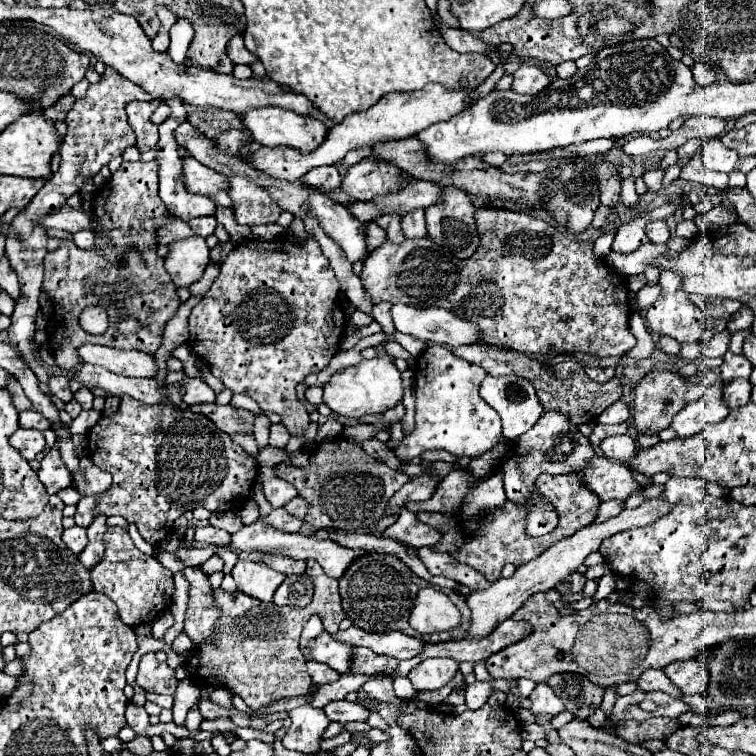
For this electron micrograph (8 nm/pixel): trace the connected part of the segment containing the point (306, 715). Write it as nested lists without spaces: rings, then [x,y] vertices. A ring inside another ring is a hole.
[[[303,704],[289,710],[287,716],[291,718],[291,726],[281,740],[283,746],[297,752],[319,752],[319,738],[329,726],[325,712],[311,704]]]

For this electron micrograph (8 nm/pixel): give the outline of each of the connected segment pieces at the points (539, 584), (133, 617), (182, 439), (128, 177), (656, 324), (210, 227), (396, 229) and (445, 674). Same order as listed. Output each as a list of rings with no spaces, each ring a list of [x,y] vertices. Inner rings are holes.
[[[651,498],[647,502],[643,502],[639,508],[633,510],[625,510],[619,516],[615,516],[613,520],[607,520],[603,524],[591,524],[589,528],[581,528],[579,532],[575,532],[573,536],[557,542],[555,546],[551,546],[549,550],[545,550],[539,558],[531,560],[529,564],[523,564],[517,568],[517,572],[511,578],[499,578],[497,582],[489,584],[489,588],[485,590],[475,590],[467,596],[467,604],[473,612],[471,616],[471,628],[467,632],[467,638],[475,638],[475,636],[487,636],[497,624],[499,620],[509,618],[521,604],[523,600],[527,600],[529,596],[537,594],[537,592],[545,592],[555,588],[557,584],[561,584],[563,580],[567,580],[571,574],[577,572],[577,568],[583,564],[583,560],[591,554],[597,552],[601,542],[609,536],[613,536],[615,532],[623,532],[625,528],[635,528],[635,526],[645,526],[651,524],[653,520],[657,520],[659,516],[663,516],[665,512],[669,512],[669,504],[665,504],[665,500],[661,498]]]
[[[113,526],[103,536],[105,554],[101,562],[97,562],[91,570],[93,588],[117,604],[117,614],[123,624],[139,626],[153,622],[159,614],[163,614],[171,606],[173,598],[173,574],[163,568],[163,564],[155,556],[147,556],[135,548],[127,530]]]
[[[123,396],[115,414],[101,416],[87,434],[91,460],[103,470],[113,474],[113,486],[101,494],[93,514],[105,512],[107,516],[123,516],[127,522],[137,524],[141,536],[151,542],[153,532],[171,528],[171,524],[185,512],[207,508],[209,512],[241,510],[249,498],[249,488],[257,480],[257,462],[221,432],[207,416],[183,410],[173,404],[143,404],[131,396]]]
[[[157,160],[123,162],[121,168],[111,176],[109,184],[101,190],[105,206],[97,206],[97,202],[93,202],[93,214],[99,220],[99,226],[95,232],[95,236],[97,236],[95,250],[81,250],[79,246],[75,246],[73,240],[63,240],[63,244],[57,250],[47,252],[47,256],[45,256],[43,292],[53,302],[53,312],[49,318],[49,344],[53,348],[55,362],[59,368],[73,370],[77,364],[81,364],[81,358],[77,356],[77,346],[81,346],[83,342],[97,342],[97,344],[115,346],[121,350],[143,350],[143,352],[153,354],[161,344],[161,334],[163,334],[167,320],[171,316],[175,316],[175,312],[181,304],[181,300],[177,296],[177,288],[175,288],[169,272],[163,268],[163,258],[159,258],[155,252],[157,250],[157,228],[169,216],[169,212],[165,212],[165,206],[161,204],[161,198],[157,196],[157,170],[159,170]],[[95,282],[111,282],[117,286],[115,294],[129,294],[129,296],[125,296],[123,300],[111,300],[113,294],[107,294],[103,300],[99,300],[93,296]],[[97,304],[103,304],[107,310],[107,316],[109,316],[109,328],[105,334],[99,334],[99,336],[85,332],[79,324],[79,314],[87,306],[97,306]]]
[[[661,268],[659,286],[661,286],[661,294],[659,294],[657,302],[647,308],[647,316],[645,316],[653,334],[657,334],[657,336],[667,334],[667,336],[673,336],[677,342],[697,342],[701,332],[707,328],[707,322],[705,322],[705,316],[701,314],[701,310],[689,300],[691,296],[683,290],[681,274],[669,270],[669,268]]]
[[[203,216],[203,218],[193,218],[193,220],[189,222],[189,226],[193,228],[195,234],[207,238],[209,234],[213,234],[217,222],[215,222],[215,216]]]
[[[383,214],[383,216],[377,218],[377,224],[385,228],[389,240],[393,240],[393,242],[405,240],[403,230],[401,230],[401,216],[399,214]]]
[[[429,658],[423,660],[413,672],[409,674],[411,682],[419,692],[423,690],[437,690],[449,684],[459,670],[459,662],[451,658]]]

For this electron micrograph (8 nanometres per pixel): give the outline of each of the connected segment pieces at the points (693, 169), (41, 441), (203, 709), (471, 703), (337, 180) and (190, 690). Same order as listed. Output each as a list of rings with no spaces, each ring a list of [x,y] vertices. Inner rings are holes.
[[[697,152],[695,156],[689,158],[689,162],[681,170],[681,178],[697,182],[697,184],[703,184],[703,186],[715,186],[715,188],[727,186],[727,176],[725,174],[721,174],[721,172],[709,172],[703,166],[701,152]]]
[[[19,428],[17,432],[11,434],[9,444],[21,452],[25,460],[33,460],[39,452],[45,450],[45,436],[41,430],[25,430]]]
[[[207,686],[207,688],[201,690],[203,702],[199,702],[199,712],[201,712],[203,720],[215,720],[220,716],[230,716],[230,711],[228,709],[213,704],[213,702],[209,700],[209,696],[211,696],[213,690],[215,690],[215,688],[211,688],[211,686]]]
[[[491,678],[489,682],[473,682],[473,684],[465,686],[465,692],[467,692],[465,704],[467,704],[467,708],[469,708],[469,710],[481,708],[481,706],[489,700],[491,692],[495,692],[495,690],[507,692],[507,690],[509,690],[509,682],[507,682],[507,680]]]
[[[317,166],[317,168],[311,168],[303,180],[323,192],[333,192],[335,188],[341,186],[341,174],[337,170],[337,166]]]
[[[189,678],[181,680],[175,690],[175,704],[173,704],[173,722],[177,726],[185,724],[187,712],[193,704],[197,704],[197,700],[199,700],[199,686]]]

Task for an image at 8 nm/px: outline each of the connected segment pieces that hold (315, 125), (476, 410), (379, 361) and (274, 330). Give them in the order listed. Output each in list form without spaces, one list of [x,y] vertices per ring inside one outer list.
[[[263,106],[263,108],[253,108],[247,110],[243,114],[239,114],[245,130],[251,132],[253,140],[263,144],[263,146],[291,146],[297,148],[301,152],[311,152],[313,148],[317,148],[317,144],[321,144],[321,140],[325,138],[325,124],[317,118],[309,118],[309,116],[301,116],[293,110],[287,108],[275,108],[275,106]]]
[[[429,346],[419,356],[415,376],[415,428],[395,446],[395,456],[409,462],[425,450],[447,450],[453,456],[481,456],[501,438],[499,414],[479,396],[479,384],[487,376],[481,366],[469,364],[445,346]]]
[[[389,356],[361,360],[355,366],[347,366],[343,370],[337,370],[323,388],[325,404],[335,414],[353,416],[353,418],[361,418],[365,414],[375,414],[375,412],[385,412],[385,410],[393,408],[401,400],[401,396],[403,396],[401,376]]]
[[[307,234],[305,240],[245,240],[241,244],[237,244],[229,256],[223,260],[221,264],[221,274],[217,276],[217,280],[213,282],[213,286],[209,288],[209,292],[201,298],[201,302],[191,310],[191,316],[189,316],[189,340],[187,344],[191,346],[191,350],[195,354],[199,354],[199,358],[203,362],[209,364],[209,370],[215,378],[219,378],[225,388],[229,388],[233,394],[245,394],[245,396],[251,396],[263,412],[275,412],[281,416],[281,424],[287,428],[287,432],[291,436],[297,436],[301,438],[309,426],[309,412],[305,410],[305,406],[297,400],[297,384],[303,382],[303,378],[311,372],[317,372],[321,368],[325,368],[329,364],[329,360],[339,352],[339,344],[341,344],[341,338],[345,334],[345,326],[347,326],[347,318],[345,318],[345,312],[343,308],[339,306],[339,284],[337,284],[337,278],[333,274],[333,268],[329,264],[329,258],[323,254],[317,238],[313,234]]]

